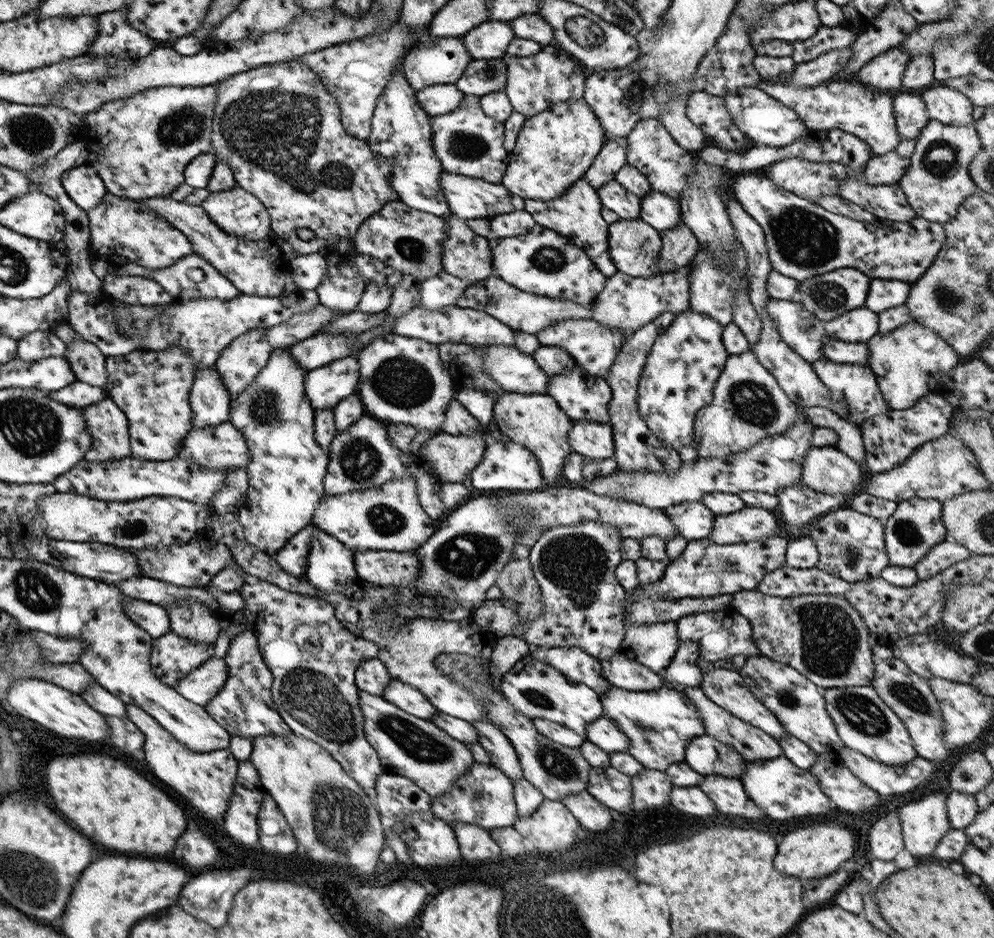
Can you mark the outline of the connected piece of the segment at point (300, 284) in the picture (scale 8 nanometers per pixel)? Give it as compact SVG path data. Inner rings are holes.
M319 253L293 257L288 261L290 282L299 290L314 290L326 275L326 262Z

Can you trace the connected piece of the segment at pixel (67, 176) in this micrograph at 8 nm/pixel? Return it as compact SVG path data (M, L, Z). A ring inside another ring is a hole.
M86 165L65 170L61 174L61 187L73 204L85 213L101 202L106 191L97 173Z

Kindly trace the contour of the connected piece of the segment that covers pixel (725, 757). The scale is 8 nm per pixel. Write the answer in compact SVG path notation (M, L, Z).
M706 734L689 739L684 748L683 758L691 770L703 776L717 773L739 780L743 774L744 764L748 762L726 743Z

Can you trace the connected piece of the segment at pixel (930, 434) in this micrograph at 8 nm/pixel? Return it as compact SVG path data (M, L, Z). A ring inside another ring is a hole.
M935 392L919 398L913 406L869 417L858 424L864 450L864 465L880 473L901 464L918 446L949 434L953 407Z

